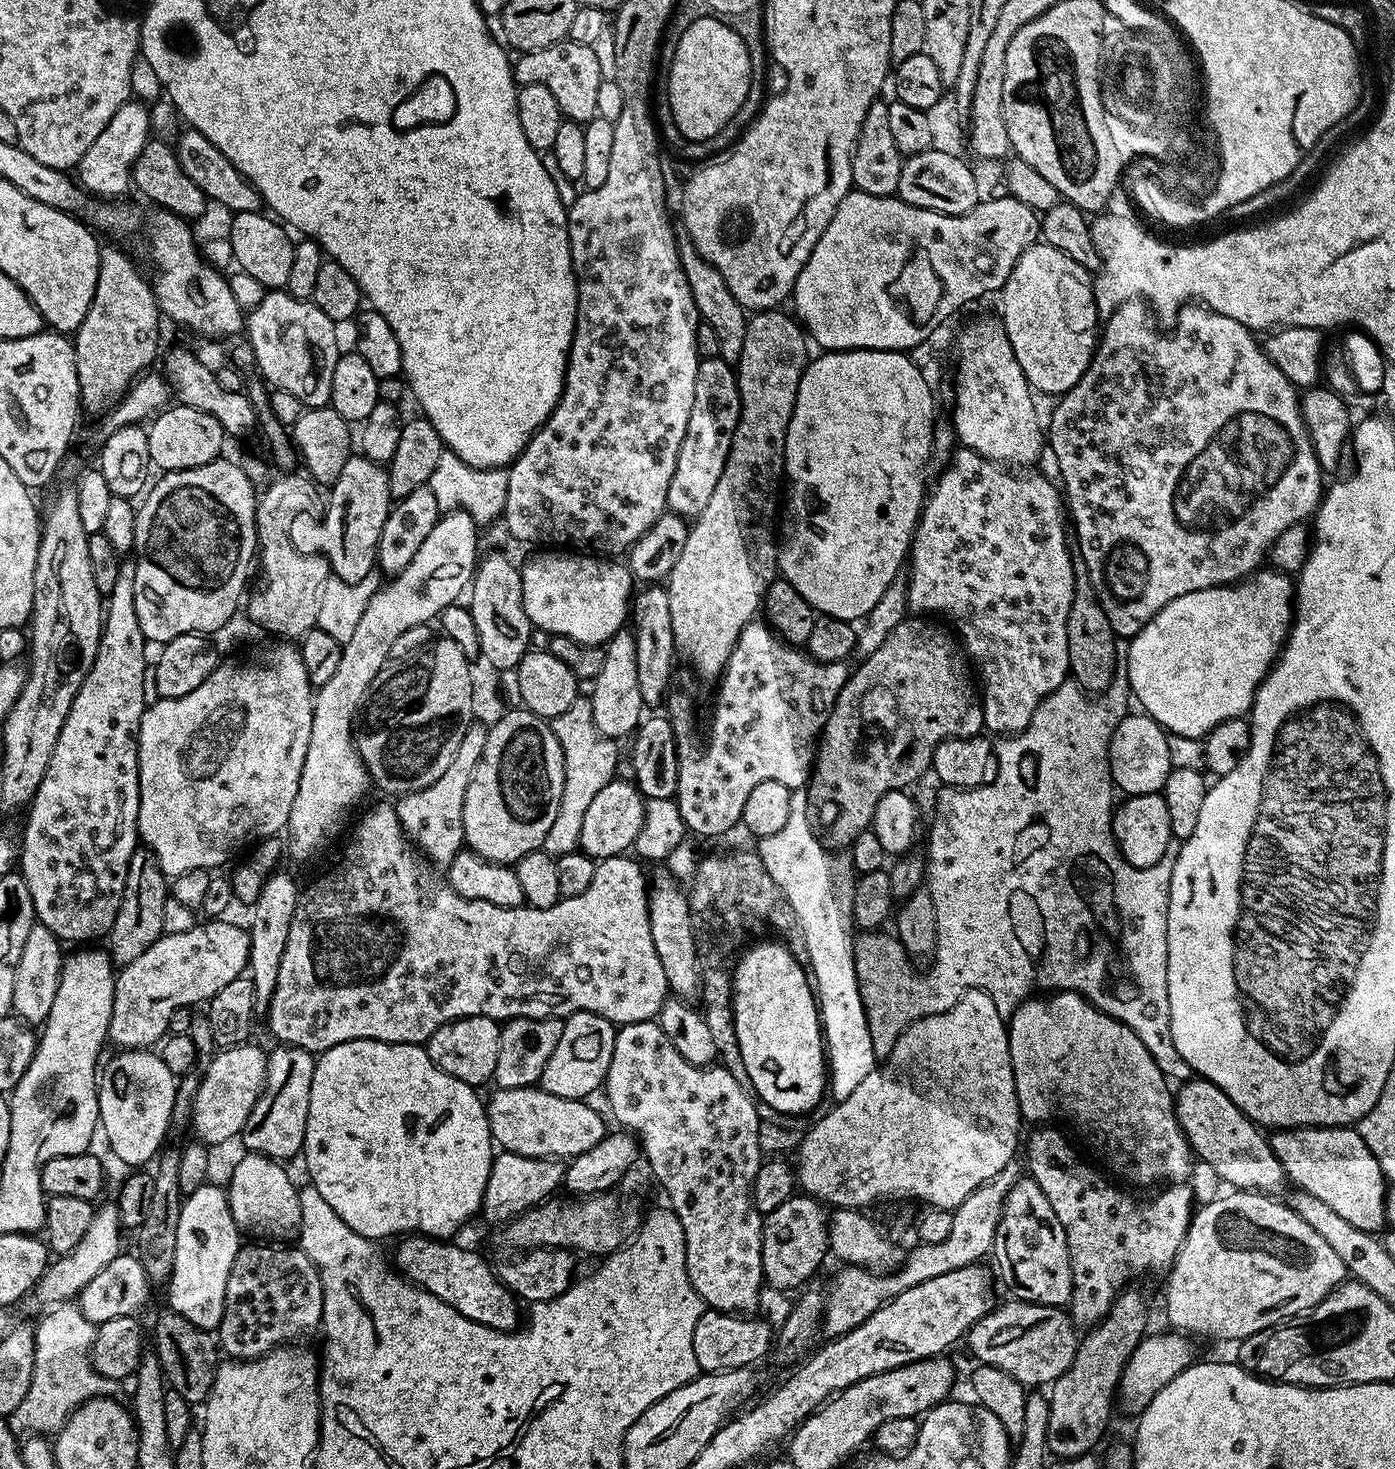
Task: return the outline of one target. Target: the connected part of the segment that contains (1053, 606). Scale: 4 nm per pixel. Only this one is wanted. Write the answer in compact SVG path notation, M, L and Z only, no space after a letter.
M963 446L957 447L953 451L946 467L948 469L936 480L936 489L933 492L931 489L927 493L924 507L920 509L920 519L916 522L916 530L912 534L910 559L906 564L908 607L916 614L937 612L940 616L949 616L960 627L958 636L962 641L963 651L966 653L967 659L974 665L975 675L982 685L985 729L989 733L991 731L1004 732L1000 734L1023 732L1030 722L1034 710L1038 710L1038 706L1042 701L1054 690L1058 690L1058 686L1064 684L1070 676L1068 671L1066 622L1070 618L1070 606L1074 602L1078 568L1076 569L1072 565L1074 552L1070 547L1070 532L1066 527L1066 508L1062 503L1062 492L1057 485L1055 488L1046 477L1032 472L1036 470L1025 471L1028 472L1025 476L1019 476L1016 473L1019 471L1009 470L1005 465L997 464L994 460L988 460L985 456L980 456L974 449Z

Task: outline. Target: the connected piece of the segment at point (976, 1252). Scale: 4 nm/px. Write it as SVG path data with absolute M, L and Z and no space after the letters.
M1013 1162L1002 1171L996 1175L993 1180L988 1180L985 1182L985 1184L982 1185L978 1190L974 1190L974 1194L970 1194L970 1198L966 1198L966 1202L962 1202L962 1206L958 1206L956 1209L954 1209L954 1219L952 1221L952 1229L950 1230L950 1234L943 1240L942 1242L938 1242L937 1244L921 1244L917 1243L915 1245L916 1249L913 1250L912 1253L909 1254L908 1257L904 1260L904 1265L901 1266L900 1269L897 1270L897 1272L892 1272L889 1274L889 1276L879 1276L879 1271L871 1270L869 1267L866 1266L844 1266L841 1268L844 1268L841 1270L840 1273L837 1274L836 1277L832 1280L832 1285L829 1286L828 1292L826 1291L826 1299L824 1301L824 1307L822 1309L822 1332L825 1332L825 1337L828 1338L835 1338L838 1336L841 1336L842 1334L846 1334L848 1331L851 1330L851 1328L857 1328L858 1325L860 1325L862 1322L866 1322L866 1318L870 1318L870 1314L874 1314L874 1310L878 1310L883 1306L885 1302L888 1300L893 1300L895 1296L898 1294L902 1294L902 1290L910 1290L910 1286L918 1286L918 1282L926 1282L930 1278L938 1278L938 1274L948 1274L950 1270L958 1270L962 1266L966 1266L967 1264L974 1264L980 1261L983 1261L985 1258L984 1255L989 1255L989 1253L992 1252L992 1243L994 1242L994 1238L996 1237L996 1231L998 1230L998 1222L1000 1221L1000 1215L1002 1214L1002 1206L1004 1205L1004 1199L1006 1198L1006 1194L1009 1192L1010 1189L1014 1186L1014 1182L1016 1180L1021 1179L1022 1176L1022 1168L1020 1165L1020 1168L1018 1166L1019 1163Z

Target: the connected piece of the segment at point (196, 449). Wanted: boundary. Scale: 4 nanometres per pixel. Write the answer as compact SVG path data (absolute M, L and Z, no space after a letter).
M177 403L176 408L172 407L165 407L147 425L147 459L153 465L156 463L164 472L186 470L194 466L209 464L210 461L217 459L221 455L220 447L223 446L224 440L226 441L225 430L220 423L210 413L199 412L197 408L191 408L182 403Z

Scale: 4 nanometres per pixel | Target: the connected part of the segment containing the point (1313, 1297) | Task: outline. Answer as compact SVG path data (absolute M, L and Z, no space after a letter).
M1232 1190L1229 1193L1229 1196L1220 1196L1217 1200L1212 1200L1209 1204L1202 1205L1201 1208L1199 1205L1195 1209L1192 1221L1188 1223L1186 1238L1178 1250L1175 1262L1167 1273L1168 1285L1164 1288L1164 1308L1168 1311L1167 1327L1181 1334L1191 1334L1196 1338L1209 1336L1212 1340L1244 1340L1247 1336L1256 1335L1259 1337L1271 1329L1268 1328L1271 1324L1279 1325L1281 1322L1291 1321L1315 1308L1317 1304L1321 1304L1329 1294L1345 1283L1346 1273L1342 1266L1342 1258L1338 1258L1338 1254L1334 1254L1334 1250L1330 1250L1329 1244L1320 1235L1314 1234L1313 1228L1306 1226L1306 1222L1302 1218L1298 1218L1298 1214L1294 1214L1294 1210L1290 1210L1287 1203L1280 1201L1279 1204L1276 1198L1263 1192Z

